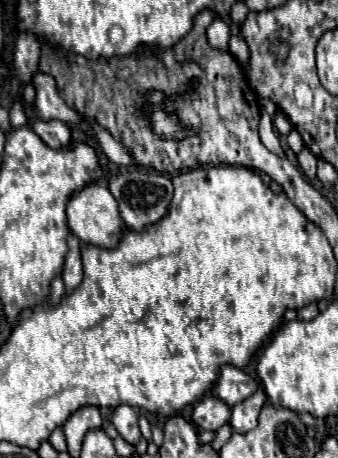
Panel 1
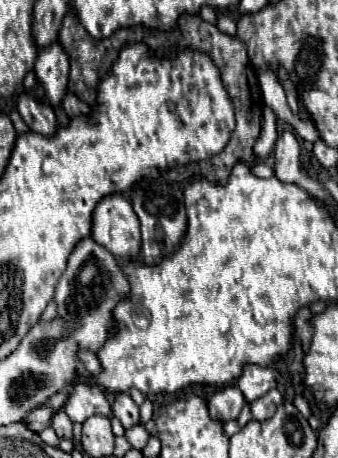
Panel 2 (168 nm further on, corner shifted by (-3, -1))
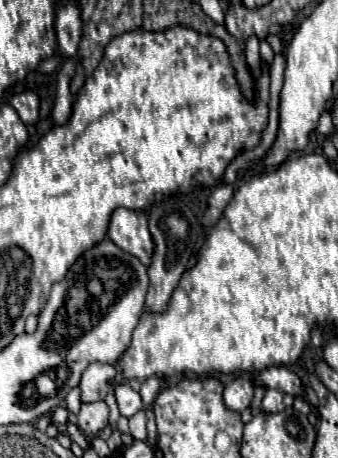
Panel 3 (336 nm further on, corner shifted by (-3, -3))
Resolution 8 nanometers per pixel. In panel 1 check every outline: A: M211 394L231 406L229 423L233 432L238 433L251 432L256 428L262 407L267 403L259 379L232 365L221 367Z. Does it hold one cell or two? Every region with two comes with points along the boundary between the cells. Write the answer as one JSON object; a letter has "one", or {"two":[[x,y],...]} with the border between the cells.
{"A":{"two":[[260,389],[245,399],[231,407]]}}

